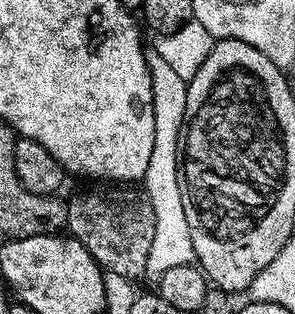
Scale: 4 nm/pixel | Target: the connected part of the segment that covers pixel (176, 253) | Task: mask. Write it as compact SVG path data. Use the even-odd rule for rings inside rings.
M149 51L147 58L148 69L152 75L150 86L154 106L154 150L150 153L150 166L146 166L142 188L154 206L154 246L150 246L146 273L149 277L158 278L173 266L186 266L196 259L194 242L190 242L190 226L186 222L186 210L182 206L182 190L178 182L180 127L186 118L188 81L180 78L157 52Z

